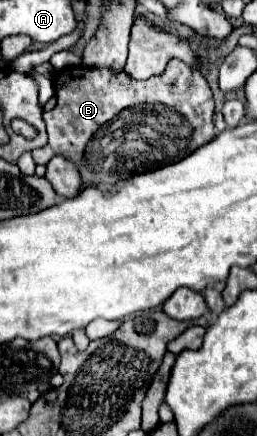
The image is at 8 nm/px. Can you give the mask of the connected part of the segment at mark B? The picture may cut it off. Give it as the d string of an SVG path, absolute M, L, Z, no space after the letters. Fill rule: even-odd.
M171 59L165 73L145 81L137 81L121 71L111 69L89 69L89 67L69 67L55 75L57 105L53 111L45 111L43 119L47 125L49 141L41 149L33 149L31 155L35 163L47 165L53 155L63 155L71 159L83 177L85 185L113 185L121 179L129 179L137 173L147 173L157 167L177 163L191 155L201 145L215 137L213 125L213 95L203 79L203 75L183 63L181 59Z

